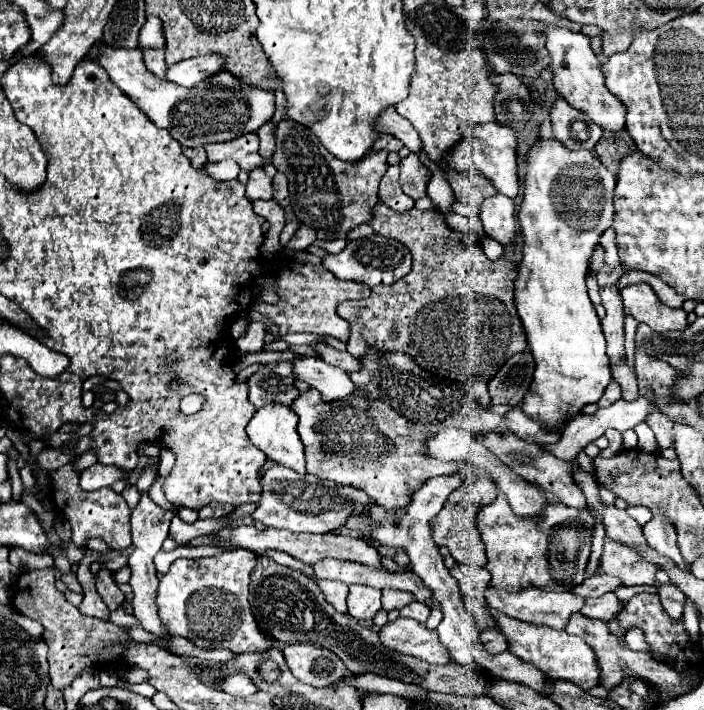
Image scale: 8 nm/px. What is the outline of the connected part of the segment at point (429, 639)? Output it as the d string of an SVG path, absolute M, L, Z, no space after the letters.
M398 618L396 622L382 626L380 640L388 650L410 654L432 664L452 662L452 656L440 642L436 630L428 630L424 624L416 620Z

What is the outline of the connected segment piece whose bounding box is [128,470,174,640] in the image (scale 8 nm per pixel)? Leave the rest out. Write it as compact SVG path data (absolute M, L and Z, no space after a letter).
M146 470L142 472L140 480L138 480L138 490L142 494L140 504L132 510L132 546L134 552L130 554L130 568L132 568L132 576L130 576L130 586L132 586L132 606L134 606L134 616L138 618L140 626L154 634L156 640L168 640L172 634L168 630L168 626L164 626L164 622L160 622L158 616L158 606L156 606L156 586L158 586L158 578L156 578L156 568L154 568L154 556L156 552L162 548L162 542L168 538L168 528L170 528L170 520L174 516L174 512L168 512L164 508L160 508L158 504L154 504L148 496L148 488L154 482L154 472Z

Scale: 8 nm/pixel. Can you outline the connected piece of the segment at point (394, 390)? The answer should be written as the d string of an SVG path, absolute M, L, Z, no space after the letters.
M368 350L366 356L362 358L362 370L352 372L350 378L354 378L354 384L360 390L368 390L374 402L368 404L368 400L360 400L350 404L324 404L318 390L310 388L308 392L302 392L292 404L292 410L300 418L298 434L306 446L306 470L308 474L314 474L324 480L360 488L386 510L408 506L410 496L416 492L416 488L420 488L430 478L448 476L460 470L462 464L440 462L436 458L426 456L422 446L432 434L448 426L480 428L480 430L492 428L502 418L502 416L490 416L490 414L480 416L478 410L484 410L484 408L464 398L462 384L424 372L408 354L378 354L376 350Z

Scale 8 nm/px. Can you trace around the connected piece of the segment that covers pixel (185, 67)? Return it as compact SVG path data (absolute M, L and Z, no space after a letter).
M206 54L206 56L188 58L188 60L176 62L174 66L168 66L166 78L174 84L192 88L196 82L210 78L212 74L216 74L222 68L224 68L224 58L220 58L216 54Z

